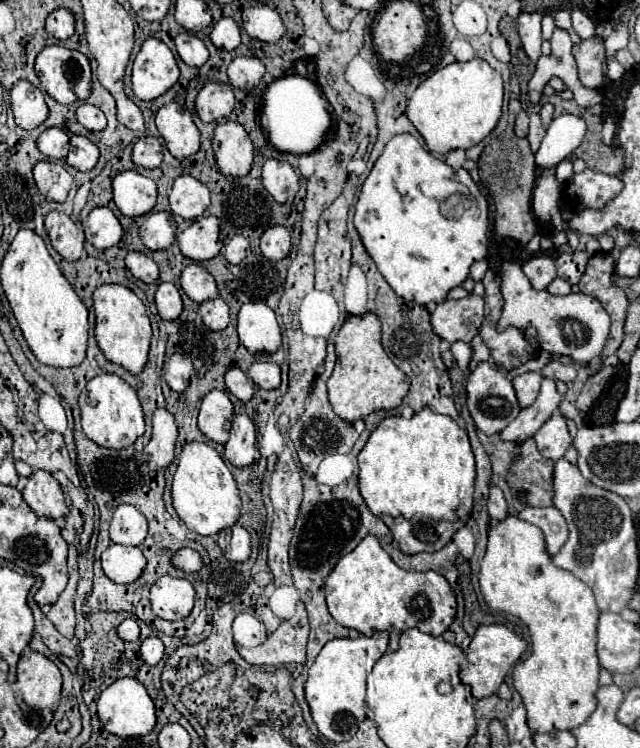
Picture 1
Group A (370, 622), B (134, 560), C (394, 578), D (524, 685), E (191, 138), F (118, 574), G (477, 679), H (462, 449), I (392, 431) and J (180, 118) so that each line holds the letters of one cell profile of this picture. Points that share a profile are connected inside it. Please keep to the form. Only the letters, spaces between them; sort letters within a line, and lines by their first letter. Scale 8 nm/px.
A C
B F
D
E J
G
H I

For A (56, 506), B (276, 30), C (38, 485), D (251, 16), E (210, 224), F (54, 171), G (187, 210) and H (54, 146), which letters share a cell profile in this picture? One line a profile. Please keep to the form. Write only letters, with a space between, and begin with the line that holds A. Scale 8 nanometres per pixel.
A C
B D
E
F
G
H

